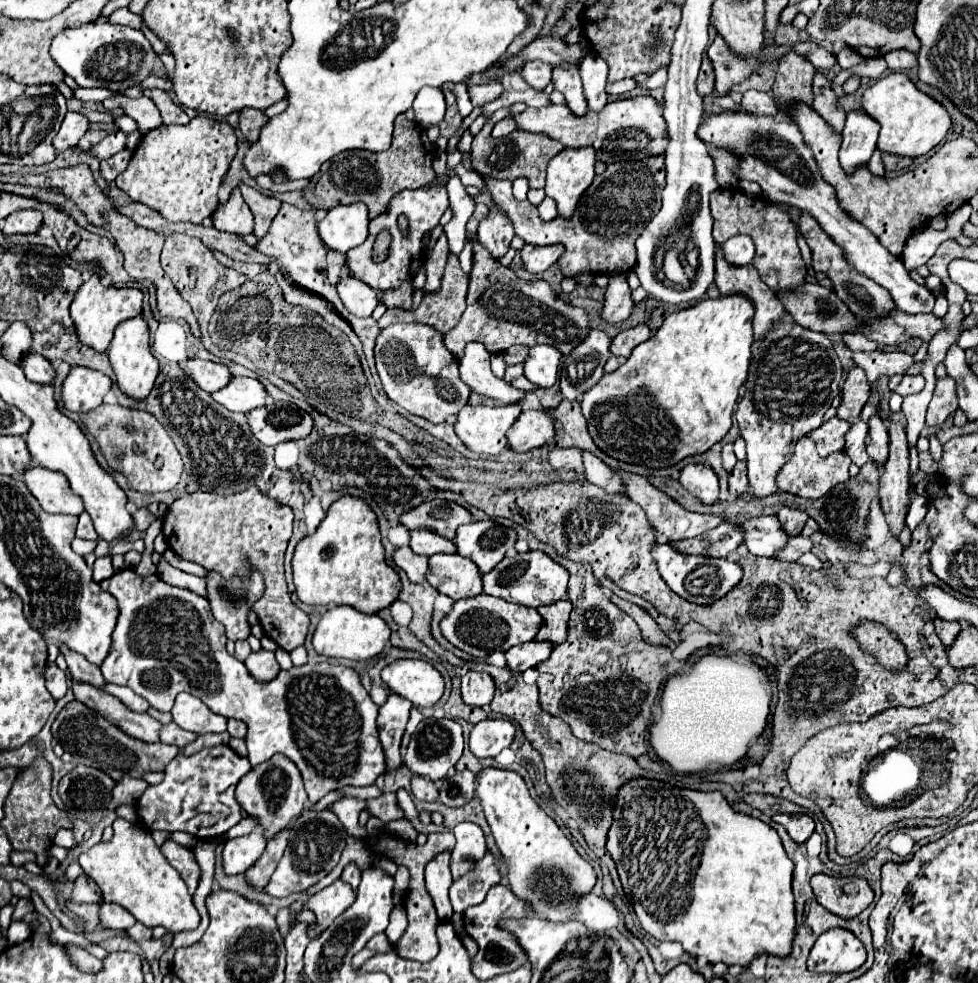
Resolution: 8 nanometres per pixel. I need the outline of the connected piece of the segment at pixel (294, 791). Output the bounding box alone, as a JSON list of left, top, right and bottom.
[236,753,308,839]

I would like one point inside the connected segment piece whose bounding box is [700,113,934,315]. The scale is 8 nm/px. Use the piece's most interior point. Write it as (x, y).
(773, 154)

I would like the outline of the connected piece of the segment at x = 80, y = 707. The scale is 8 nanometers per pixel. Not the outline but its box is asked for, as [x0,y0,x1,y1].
[52,701,180,781]

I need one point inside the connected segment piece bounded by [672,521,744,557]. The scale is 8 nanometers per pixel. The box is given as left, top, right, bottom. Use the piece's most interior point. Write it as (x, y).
(718, 542)

